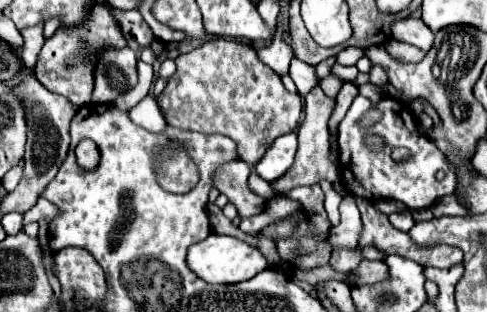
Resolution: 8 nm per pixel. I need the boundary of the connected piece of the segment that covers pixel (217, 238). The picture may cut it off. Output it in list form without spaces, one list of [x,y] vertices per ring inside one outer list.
[[[210,233],[204,241],[188,249],[188,265],[198,277],[202,277],[208,283],[240,283],[256,277],[262,269],[268,267],[264,255],[256,247],[242,239],[218,233]]]

